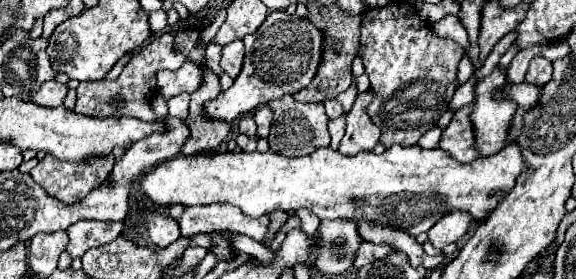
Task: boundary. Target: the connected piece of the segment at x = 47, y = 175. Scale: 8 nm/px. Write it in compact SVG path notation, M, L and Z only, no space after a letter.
M113 153L104 158L91 158L90 164L66 164L54 156L44 156L44 160L30 170L30 176L50 196L64 204L74 204L82 200L94 186L104 182L114 164Z

